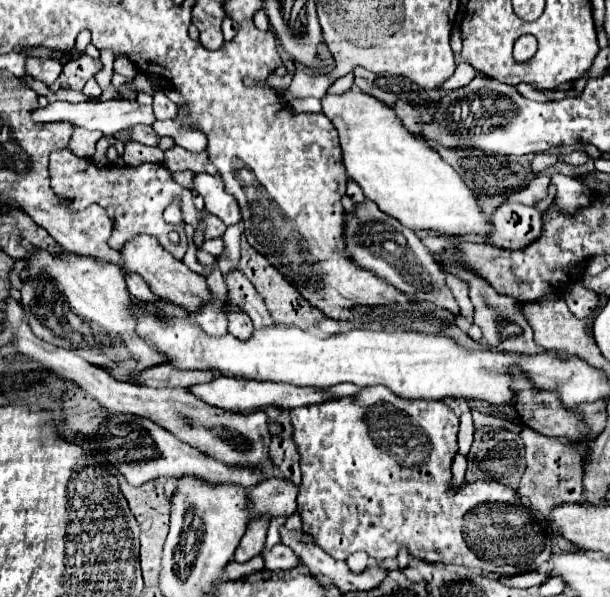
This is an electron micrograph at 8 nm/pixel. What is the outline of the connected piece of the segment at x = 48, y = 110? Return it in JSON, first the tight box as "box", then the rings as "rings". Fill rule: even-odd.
{"box":[34,100,156,136],"rings":[[[102,100],[102,102],[82,102],[82,104],[70,104],[70,102],[52,102],[46,108],[40,108],[34,112],[34,120],[38,122],[70,122],[80,128],[88,130],[100,130],[106,136],[118,134],[122,130],[128,130],[132,126],[144,124],[152,126],[156,122],[152,106],[142,106],[138,102],[128,102],[128,100]]]}

